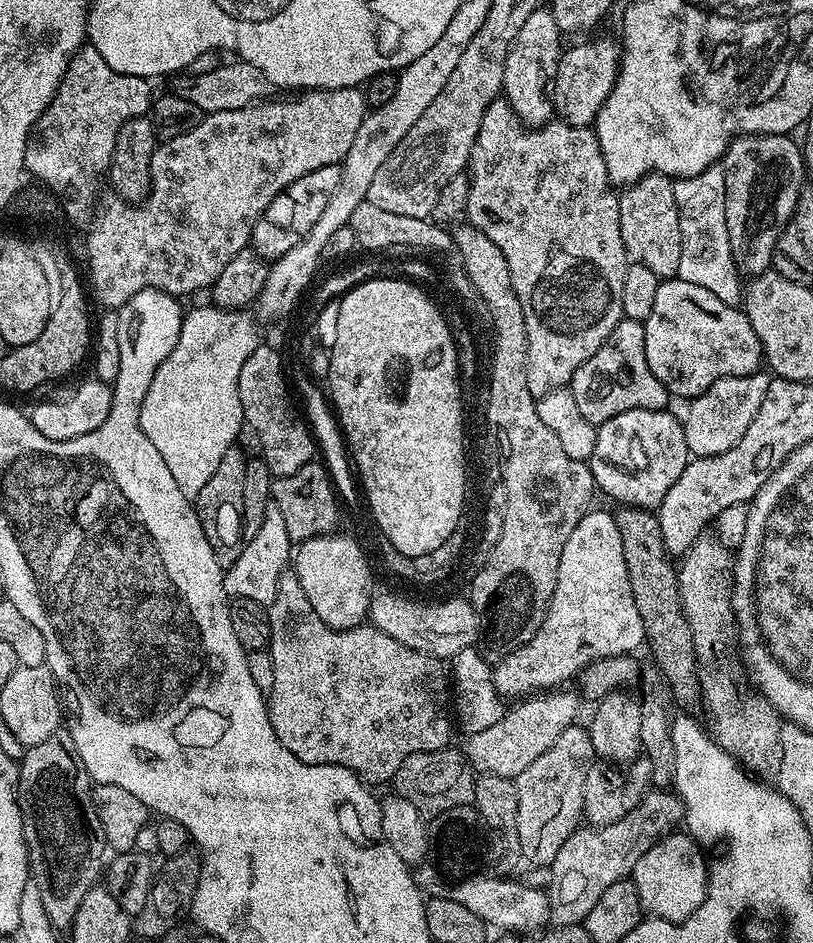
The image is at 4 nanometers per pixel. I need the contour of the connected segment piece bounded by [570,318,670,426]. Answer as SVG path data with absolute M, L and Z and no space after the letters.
M623 319L614 326L610 338L598 346L598 350L574 374L571 382L574 399L578 402L578 410L586 418L586 422L597 426L604 424L618 414L626 414L626 410L665 411L669 407L670 393L650 370L646 362L646 338L641 321Z

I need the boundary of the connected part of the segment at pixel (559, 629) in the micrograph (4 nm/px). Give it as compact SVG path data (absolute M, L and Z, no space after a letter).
M589 510L582 518L582 522L578 522L578 526L574 526L574 534L570 534L570 538L566 541L566 546L562 546L562 558L558 562L558 582L554 586L554 598L550 598L550 606L546 610L546 618L542 622L542 626L538 630L538 634L534 634L534 638L530 638L530 642L526 646L522 646L518 650L514 650L507 658L497 663L492 668L492 681L496 686L497 692L501 697L518 696L516 698L528 698L533 694L543 693L545 690L556 690L567 682L571 676L579 677L584 669L596 663L597 660L605 660L611 656L626 656L635 653L635 648L645 643L644 627L642 626L642 618L638 614L638 606L634 606L634 598L630 590L630 578L626 570L625 556L621 553L621 539L617 536L617 524L613 513L596 512L597 510Z

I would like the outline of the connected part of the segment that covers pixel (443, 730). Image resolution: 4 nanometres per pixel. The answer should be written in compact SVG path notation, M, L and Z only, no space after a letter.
M285 570L282 578L278 578L278 594L274 594L272 603L267 605L266 611L268 613L268 621L270 622L270 630L272 631L272 642L270 651L272 654L272 661L274 662L274 690L267 693L266 699L268 701L268 713L270 714L270 722L274 726L274 734L278 734L278 738L282 742L282 746L286 746L286 750L290 750L290 754L294 754L294 758L298 758L304 764L333 764L334 766L342 766L349 768L351 772L356 773L361 780L367 782L369 785L377 786L376 784L387 785L398 774L398 766L402 766L402 762L406 762L406 758L410 758L410 754L422 754L430 750L442 750L449 747L452 736L452 724L454 728L454 720L450 715L450 676L446 671L446 664L441 657L431 656L425 652L418 650L410 650L408 644L398 642L394 638L390 638L390 634L382 634L382 630L378 629L360 629L360 628L331 628L326 626L326 622L322 622L322 618L318 618L318 614L314 614L314 606L310 606L310 601L306 598L306 593L302 590L302 582L298 582L295 571Z

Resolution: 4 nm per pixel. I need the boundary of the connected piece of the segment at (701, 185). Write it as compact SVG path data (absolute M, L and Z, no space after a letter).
M715 167L702 170L697 176L681 176L674 183L678 202L678 218L682 226L682 262L679 279L706 286L710 294L718 294L722 302L739 305L742 288L738 281L734 254L730 250L730 230L726 230L726 198L724 173Z

